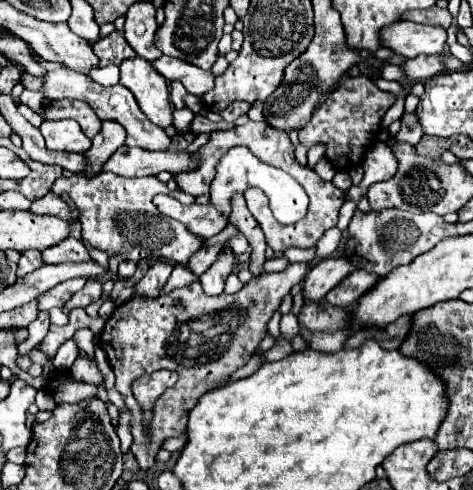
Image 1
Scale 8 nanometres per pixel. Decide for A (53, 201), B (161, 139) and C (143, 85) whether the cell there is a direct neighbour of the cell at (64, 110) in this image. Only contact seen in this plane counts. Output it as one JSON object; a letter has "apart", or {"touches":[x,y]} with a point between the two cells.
{"A":"apart","B":{"touches":[83,101]},"C":"apart"}

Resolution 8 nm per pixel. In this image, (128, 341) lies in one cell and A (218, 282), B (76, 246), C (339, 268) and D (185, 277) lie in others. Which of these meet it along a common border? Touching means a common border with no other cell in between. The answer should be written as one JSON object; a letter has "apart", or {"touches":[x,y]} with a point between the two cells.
{"A":{"touches":[205,292]},"B":"apart","C":{"touches":[305,274]},"D":{"touches":[180,287]}}

